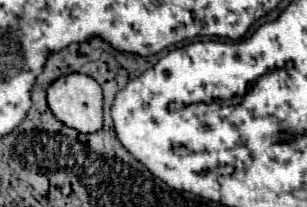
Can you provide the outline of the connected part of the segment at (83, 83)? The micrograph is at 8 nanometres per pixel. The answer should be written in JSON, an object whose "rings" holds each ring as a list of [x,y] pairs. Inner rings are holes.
{"rings":[[[75,72],[55,80],[47,90],[47,104],[65,126],[81,134],[93,134],[103,128],[103,90],[91,76]]]}

